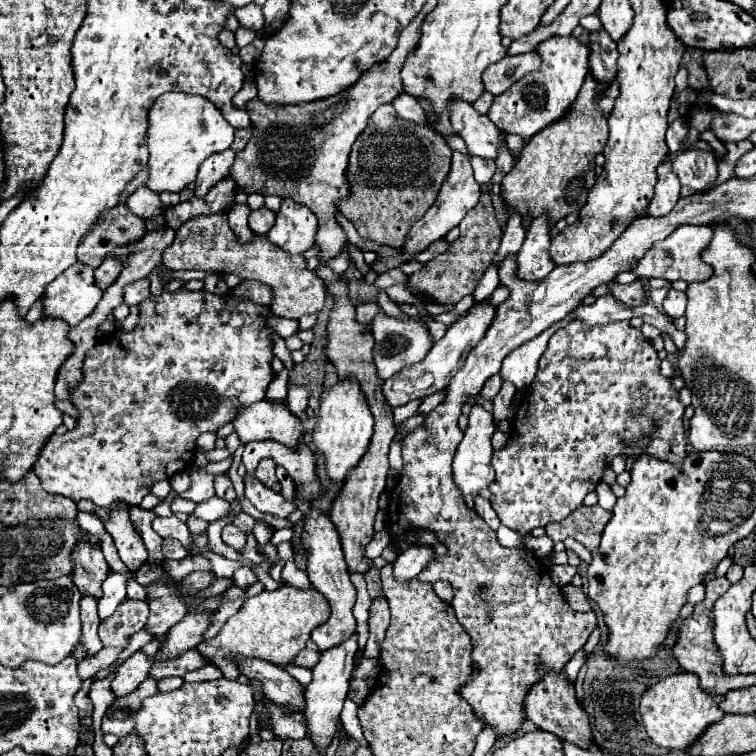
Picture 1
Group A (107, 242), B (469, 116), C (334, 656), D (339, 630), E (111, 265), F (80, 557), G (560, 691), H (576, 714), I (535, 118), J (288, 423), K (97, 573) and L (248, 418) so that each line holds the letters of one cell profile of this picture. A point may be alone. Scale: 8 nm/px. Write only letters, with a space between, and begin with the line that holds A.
A
B
C
D
E
F K
G H
I
J L

